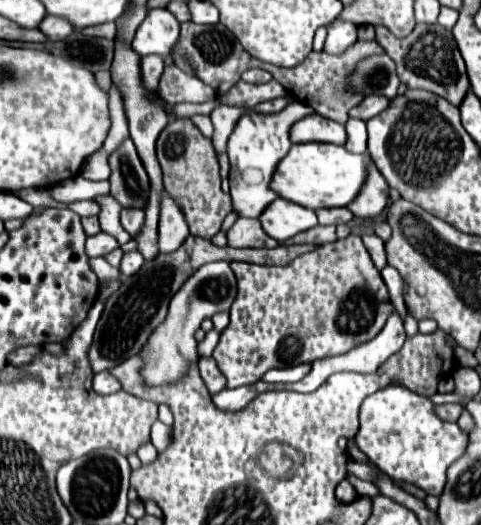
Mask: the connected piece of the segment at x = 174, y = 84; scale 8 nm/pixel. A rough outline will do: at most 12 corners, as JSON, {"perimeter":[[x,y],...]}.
{"perimeter":[[176,65],[162,73],[170,105],[214,101],[214,89]]}

